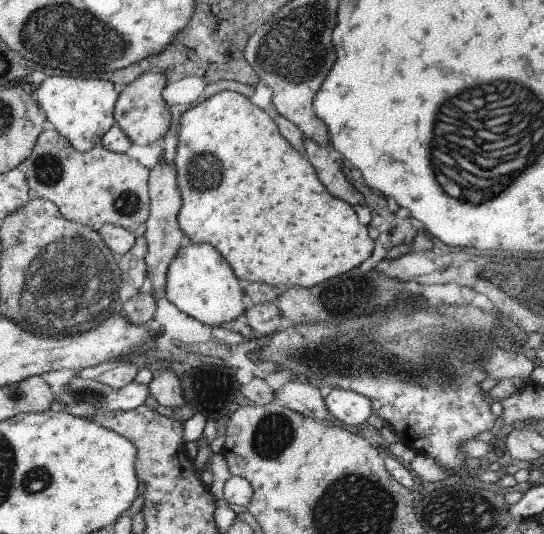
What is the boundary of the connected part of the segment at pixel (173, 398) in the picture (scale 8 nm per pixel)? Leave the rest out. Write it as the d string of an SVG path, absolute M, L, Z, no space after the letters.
M166 367L152 369L152 375L154 377L152 377L148 389L150 389L150 395L156 399L156 403L170 407L170 409L180 409L184 405L180 379L174 373L166 371Z

